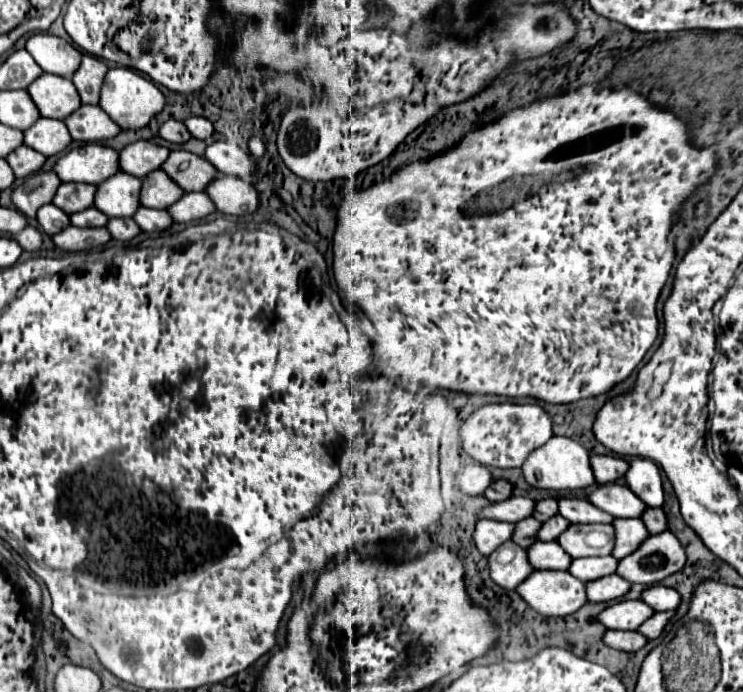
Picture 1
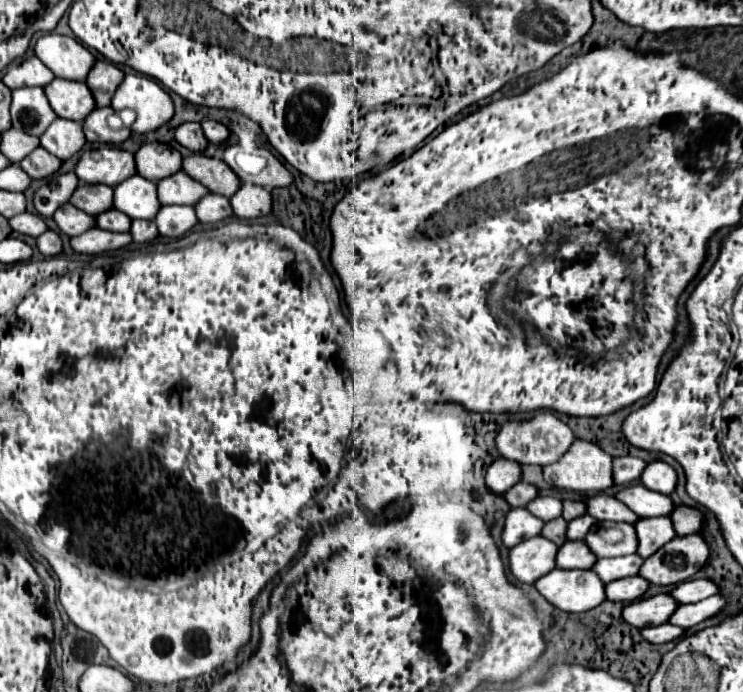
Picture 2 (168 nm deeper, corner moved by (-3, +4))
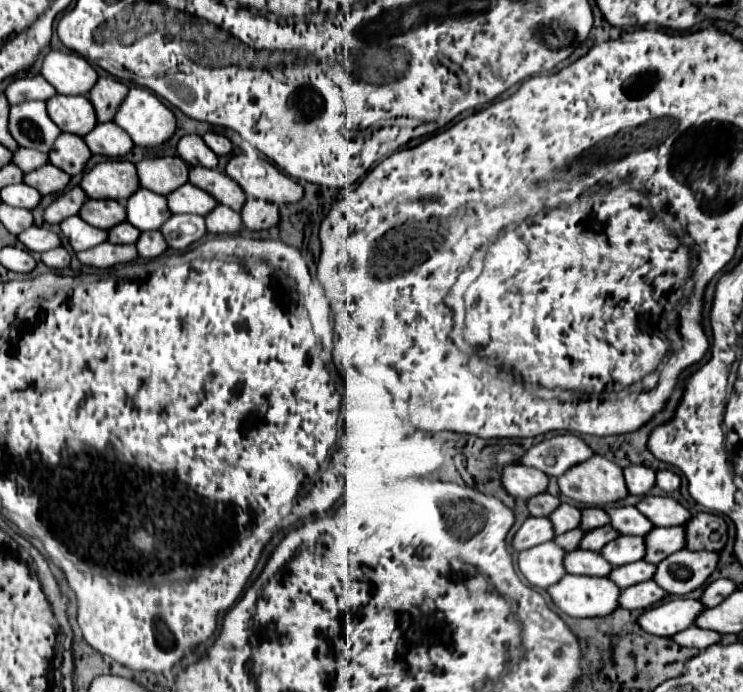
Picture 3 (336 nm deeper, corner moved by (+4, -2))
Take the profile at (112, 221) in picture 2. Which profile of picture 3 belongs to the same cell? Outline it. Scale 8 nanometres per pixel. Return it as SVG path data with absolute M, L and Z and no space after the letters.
M119 223L113 229L109 229L109 243L115 245L125 245L125 243L137 243L141 231L137 231L137 227L133 227L131 223Z

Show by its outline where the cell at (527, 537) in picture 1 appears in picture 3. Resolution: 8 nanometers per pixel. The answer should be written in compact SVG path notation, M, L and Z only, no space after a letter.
M573 529L573 531L567 531L563 535L557 535L555 537L555 543L559 543L565 551L575 551L583 539L583 529Z

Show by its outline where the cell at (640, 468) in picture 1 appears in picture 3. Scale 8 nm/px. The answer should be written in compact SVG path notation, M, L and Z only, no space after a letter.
M657 471L657 487L661 487L667 493L673 493L681 487L681 477L673 471Z

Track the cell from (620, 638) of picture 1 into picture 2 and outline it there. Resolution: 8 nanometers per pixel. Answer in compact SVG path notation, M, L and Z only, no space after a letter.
M668 623L640 629L640 635L650 643L668 643L668 641L674 641L674 639L682 637L682 633L684 631L680 627L674 627L674 625L668 625Z

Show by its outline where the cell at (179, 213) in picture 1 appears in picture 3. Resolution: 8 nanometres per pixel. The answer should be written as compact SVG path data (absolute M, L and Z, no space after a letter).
M225 205L215 207L207 217L207 231L213 235L233 235L239 233L243 229L243 221L241 215L237 211L231 211Z

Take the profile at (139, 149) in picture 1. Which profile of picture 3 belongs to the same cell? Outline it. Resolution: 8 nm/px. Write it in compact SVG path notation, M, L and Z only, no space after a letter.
M179 157L143 159L137 163L137 173L141 187L157 195L169 195L189 181L189 165L185 165Z

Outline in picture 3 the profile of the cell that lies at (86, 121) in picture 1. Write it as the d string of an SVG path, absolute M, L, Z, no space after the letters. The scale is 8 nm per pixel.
M97 123L97 127L83 139L95 155L123 157L133 149L131 137L117 123Z

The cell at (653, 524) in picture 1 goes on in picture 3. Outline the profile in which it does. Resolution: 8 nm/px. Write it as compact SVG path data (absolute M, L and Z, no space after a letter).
M697 513L685 529L689 551L721 551L727 543L727 523L721 515Z

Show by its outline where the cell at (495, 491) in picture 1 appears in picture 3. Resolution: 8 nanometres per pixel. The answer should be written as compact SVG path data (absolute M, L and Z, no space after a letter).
M547 493L547 495L537 495L537 497L529 499L527 505L529 505L529 513L533 517L549 517L561 505L561 499Z

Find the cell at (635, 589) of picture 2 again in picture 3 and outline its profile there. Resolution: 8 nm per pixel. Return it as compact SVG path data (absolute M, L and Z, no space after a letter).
M645 581L641 585L633 585L621 591L621 607L625 609L651 609L655 603L663 601L669 593L659 587L655 581Z

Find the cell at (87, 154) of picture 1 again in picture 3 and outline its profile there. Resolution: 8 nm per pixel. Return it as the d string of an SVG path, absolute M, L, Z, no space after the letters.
M109 159L97 163L89 173L83 175L81 189L91 199L115 199L127 201L139 189L137 169L131 161Z

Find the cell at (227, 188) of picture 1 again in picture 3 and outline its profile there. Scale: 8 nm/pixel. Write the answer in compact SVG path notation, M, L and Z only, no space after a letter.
M247 197L247 203L241 209L241 217L243 217L243 225L247 229L263 231L263 229L271 229L279 223L279 209L275 203Z

